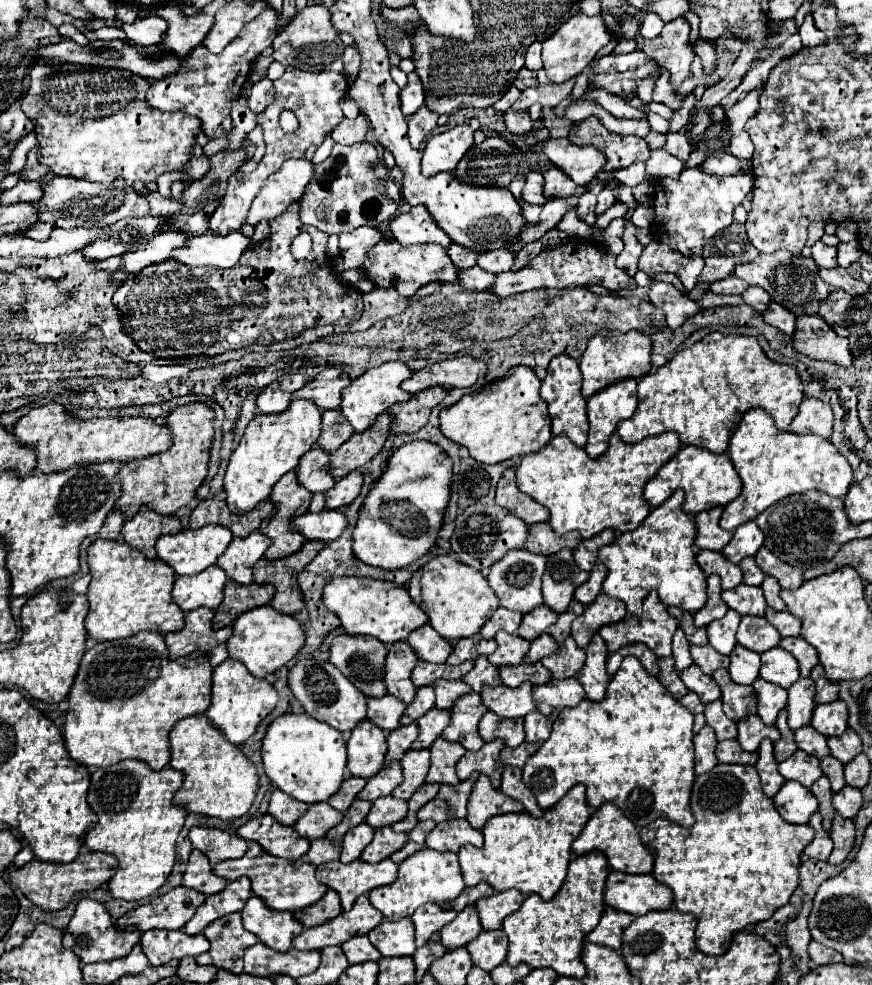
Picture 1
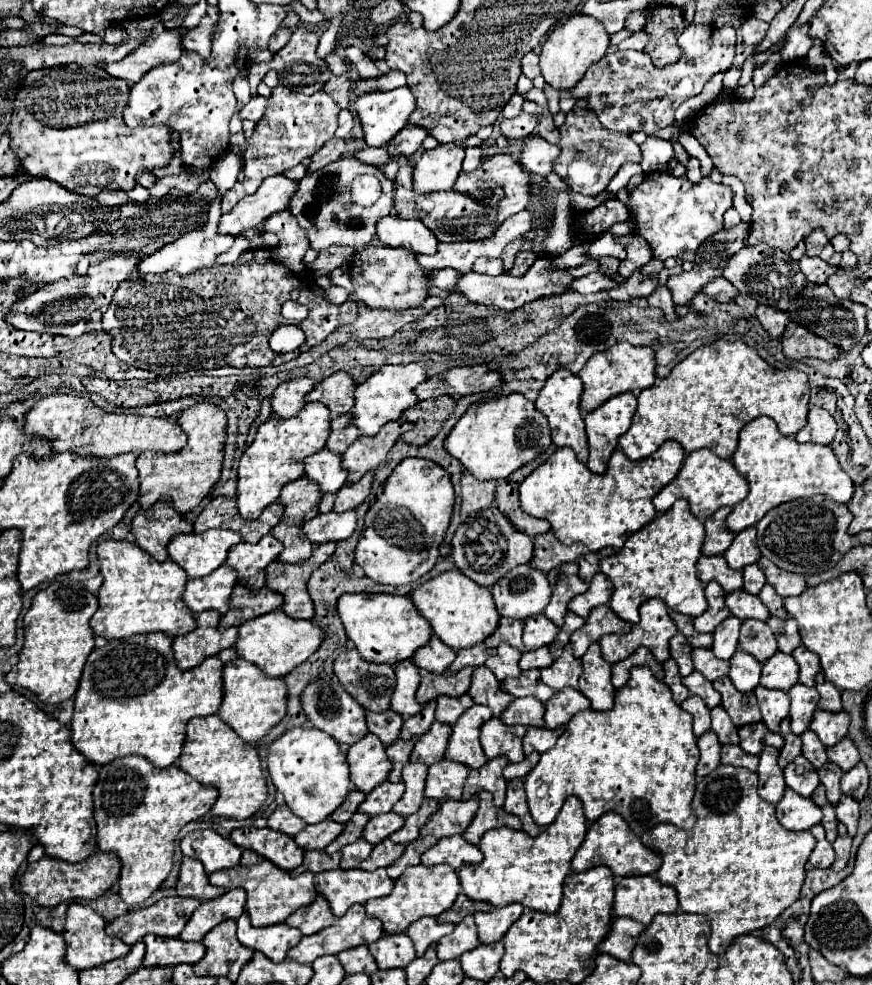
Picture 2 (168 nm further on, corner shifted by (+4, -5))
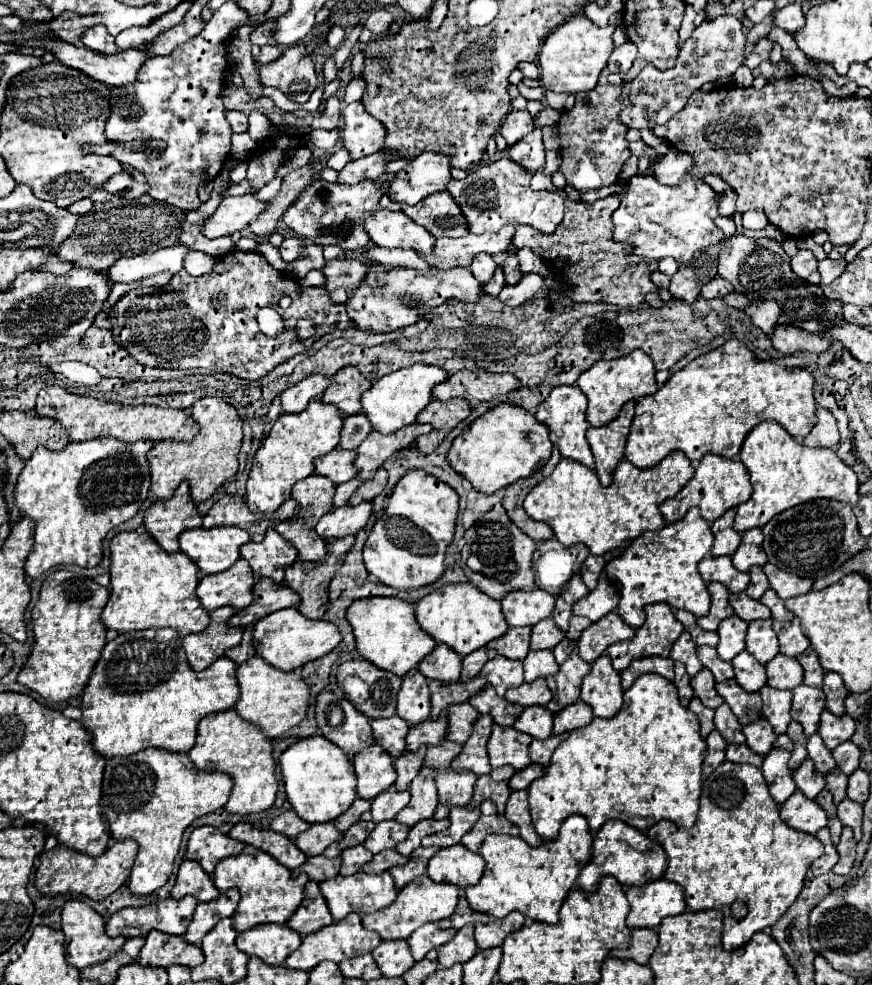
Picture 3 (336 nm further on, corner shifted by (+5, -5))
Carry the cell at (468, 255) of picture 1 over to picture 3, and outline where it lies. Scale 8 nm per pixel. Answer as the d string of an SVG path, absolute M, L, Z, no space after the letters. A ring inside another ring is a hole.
M516 225L502 227L500 233L482 233L482 235L472 235L468 233L466 237L460 239L438 239L434 245L434 251L430 255L422 255L422 259L436 269L454 269L454 267L470 267L472 259L478 253L504 253L506 247L512 241Z

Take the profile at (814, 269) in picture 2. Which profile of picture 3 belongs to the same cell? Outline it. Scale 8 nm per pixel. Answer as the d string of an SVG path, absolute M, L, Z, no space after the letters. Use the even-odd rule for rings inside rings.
M800 249L800 251L790 259L790 267L792 267L792 271L794 271L798 277L802 277L804 281L814 283L814 285L820 283L820 273L818 273L818 269L816 269L816 257L814 257L812 251Z

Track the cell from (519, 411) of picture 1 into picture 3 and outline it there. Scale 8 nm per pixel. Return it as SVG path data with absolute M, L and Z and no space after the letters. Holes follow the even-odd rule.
M504 403L478 417L466 433L454 439L448 461L458 475L472 483L476 491L492 495L498 489L504 489L518 479L526 479L536 473L536 469L540 469L544 461L548 461L550 453L552 443L548 439L548 429L538 423L528 411Z

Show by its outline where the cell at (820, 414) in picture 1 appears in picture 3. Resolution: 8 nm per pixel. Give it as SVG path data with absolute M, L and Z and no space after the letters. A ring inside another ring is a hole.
M818 407L816 415L818 415L818 423L810 431L810 435L804 439L804 445L836 449L838 443L840 443L840 435L838 435L838 427L836 427L834 415L824 407Z

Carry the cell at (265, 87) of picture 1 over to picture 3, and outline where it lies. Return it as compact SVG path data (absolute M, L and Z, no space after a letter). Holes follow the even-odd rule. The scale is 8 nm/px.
M230 111L226 119L228 119L234 133L244 133L248 129L248 115L244 115L240 111Z

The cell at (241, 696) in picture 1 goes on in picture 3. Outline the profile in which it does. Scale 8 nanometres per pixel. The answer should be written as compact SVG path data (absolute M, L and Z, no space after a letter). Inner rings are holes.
M254 655L238 667L238 683L242 695L236 703L236 711L242 719L258 725L262 733L278 737L284 731L296 727L306 717L310 703L310 685L300 677L298 671L278 671L268 661Z

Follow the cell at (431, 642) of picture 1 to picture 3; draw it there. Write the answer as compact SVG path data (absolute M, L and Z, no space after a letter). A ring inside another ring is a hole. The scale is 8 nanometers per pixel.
M436 645L436 649L420 661L418 669L428 679L436 679L442 683L456 683L460 679L462 659L452 649L448 649L448 645Z

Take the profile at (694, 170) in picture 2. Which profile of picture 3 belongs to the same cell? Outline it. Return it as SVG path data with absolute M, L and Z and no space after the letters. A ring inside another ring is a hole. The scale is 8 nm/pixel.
M670 147L670 151L666 155L660 155L652 163L652 173L656 175L656 179L662 185L676 185L688 177L692 163L694 161L692 161L692 157L688 157L688 153L680 153L674 147Z

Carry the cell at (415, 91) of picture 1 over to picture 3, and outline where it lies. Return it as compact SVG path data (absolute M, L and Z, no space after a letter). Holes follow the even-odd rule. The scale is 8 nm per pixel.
M362 103L346 105L342 119L342 145L348 149L352 161L378 153L382 149L386 129L378 119L364 111Z

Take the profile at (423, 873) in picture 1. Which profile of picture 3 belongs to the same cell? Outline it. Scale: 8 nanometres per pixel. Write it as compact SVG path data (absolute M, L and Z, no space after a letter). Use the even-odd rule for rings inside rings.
M428 875L418 877L416 881L412 881L410 885L406 885L398 893L396 901L390 907L380 909L380 911L370 913L370 915L364 915L362 917L362 925L364 925L364 929L376 931L384 941L390 941L390 939L408 939L420 925L430 923L430 921L448 919L454 913L454 909L456 909L458 891L460 889L456 885L434 883Z

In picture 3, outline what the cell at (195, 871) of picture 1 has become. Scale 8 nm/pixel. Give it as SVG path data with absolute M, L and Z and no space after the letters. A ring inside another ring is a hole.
M184 861L180 865L176 885L174 885L170 895L174 899L182 899L186 895L192 895L198 901L206 903L206 901L214 901L220 895L220 891L216 889L216 885L210 879L210 875L204 873L204 869L200 869L200 863Z

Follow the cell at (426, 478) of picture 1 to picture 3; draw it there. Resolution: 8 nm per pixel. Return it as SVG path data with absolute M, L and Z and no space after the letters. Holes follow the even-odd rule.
M414 469L394 487L384 515L374 523L366 547L364 563L370 575L394 589L420 589L438 581L444 571L446 547L452 543L458 517L458 493L440 479Z

